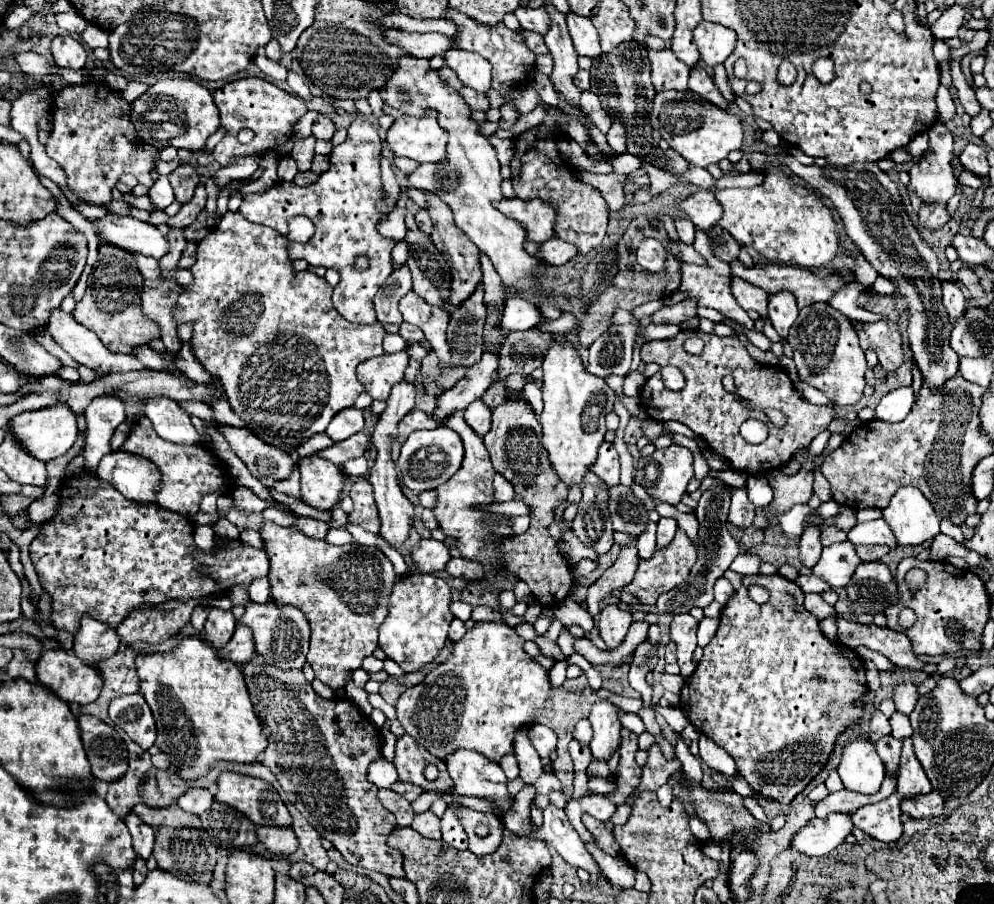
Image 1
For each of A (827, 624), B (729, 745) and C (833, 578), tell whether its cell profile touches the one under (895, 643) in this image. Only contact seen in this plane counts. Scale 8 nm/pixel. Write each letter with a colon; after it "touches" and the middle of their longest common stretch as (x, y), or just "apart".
A: touches (837, 629)
B: touches (845, 645)
C: apart

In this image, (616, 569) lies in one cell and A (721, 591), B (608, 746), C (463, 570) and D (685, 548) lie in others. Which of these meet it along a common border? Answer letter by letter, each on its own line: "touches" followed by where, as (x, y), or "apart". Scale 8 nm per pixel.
A: apart
B: apart
C: apart
D: touches (629, 582)

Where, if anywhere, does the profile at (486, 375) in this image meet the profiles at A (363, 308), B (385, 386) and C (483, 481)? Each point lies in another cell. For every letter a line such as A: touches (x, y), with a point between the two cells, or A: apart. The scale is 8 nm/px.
A: apart
B: apart
C: touches (451, 416)

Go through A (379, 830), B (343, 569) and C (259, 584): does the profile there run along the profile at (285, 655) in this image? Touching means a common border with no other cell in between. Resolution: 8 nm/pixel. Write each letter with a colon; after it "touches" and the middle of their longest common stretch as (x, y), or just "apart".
A: touches (275, 666)
B: touches (289, 605)
C: touches (259, 603)

